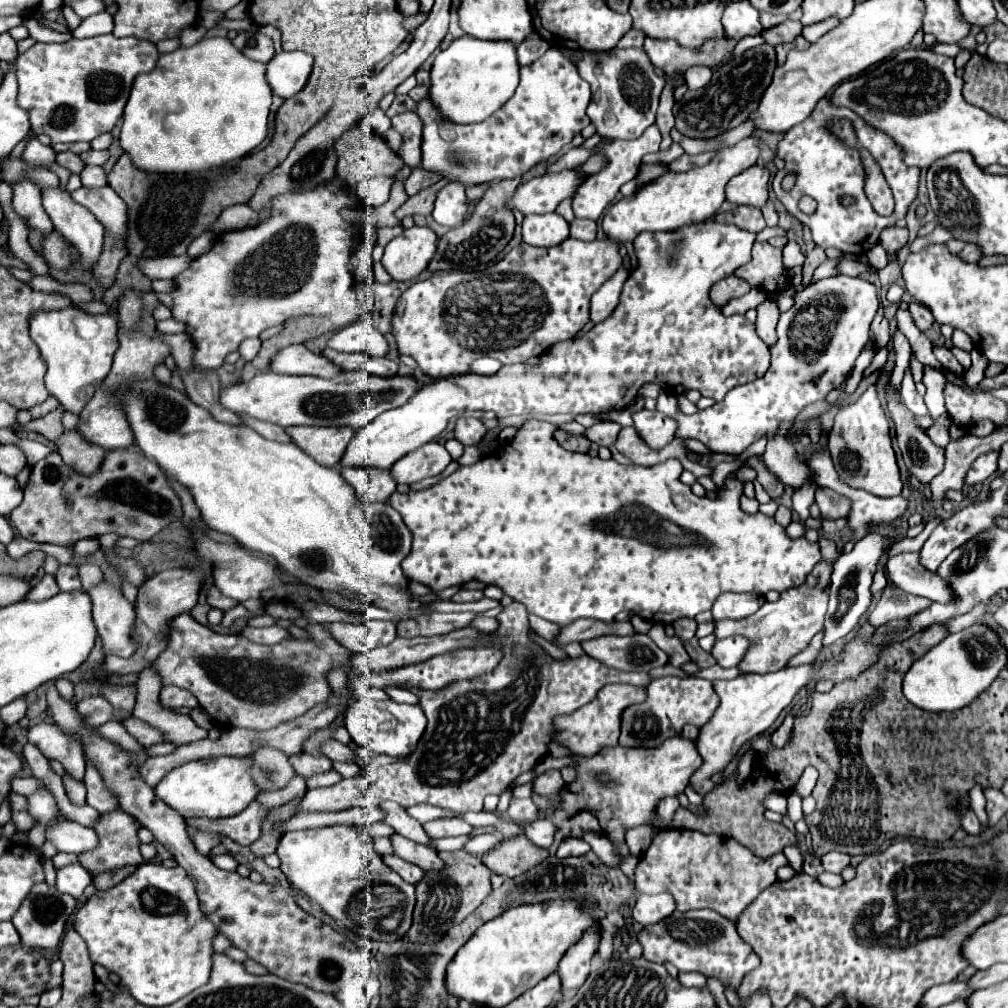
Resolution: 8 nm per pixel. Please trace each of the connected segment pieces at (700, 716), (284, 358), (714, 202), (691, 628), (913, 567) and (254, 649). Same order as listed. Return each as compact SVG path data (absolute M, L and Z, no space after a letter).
M665 676L653 680L647 690L647 698L641 704L631 704L621 714L621 736L619 744L625 748L655 748L669 736L679 736L685 724L707 724L719 706L719 696L713 684L703 678L675 678Z
M291 344L281 348L281 352L273 356L269 370L277 374L309 374L323 378L331 378L339 372L339 368L333 366L325 356L313 354L303 344Z
M753 136L743 138L735 146L721 148L715 158L701 166L691 168L689 172L667 172L653 180L653 184L645 184L633 196L621 198L613 206L609 206L607 214L603 216L603 230L607 238L615 242L633 242L635 236L643 230L657 232L657 230L677 230L685 224L699 224L709 220L717 214L721 204L725 202L725 184L737 176L739 172L753 166L759 158L759 140Z
M681 618L681 620L677 620L677 622L673 624L673 628L675 628L675 634L685 642L685 640L689 640L689 638L695 636L697 622L691 620L691 618Z
M917 552L891 556L887 562L887 576L891 578L891 582L895 582L895 586L909 594L917 594L941 604L947 604L951 600L949 586L935 572L927 572L919 564Z
M185 612L171 620L167 628L167 648L155 660L155 668L163 684L175 684L193 692L213 722L249 730L269 730L325 702L331 694L325 678L331 668L341 666L347 674L351 670L349 652L339 646L321 624L309 624L307 632L311 640L293 638L275 646L261 646L245 640L241 634L221 636Z

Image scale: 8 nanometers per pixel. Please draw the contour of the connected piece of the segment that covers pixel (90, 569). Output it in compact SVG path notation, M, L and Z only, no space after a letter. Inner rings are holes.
M83 565L79 567L78 574L83 586L97 585L103 579L102 570L96 565Z

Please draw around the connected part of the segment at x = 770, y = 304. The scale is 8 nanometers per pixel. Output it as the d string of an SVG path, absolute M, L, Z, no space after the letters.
M765 300L757 306L757 334L761 336L761 340L767 344L767 346L773 346L775 340L777 340L777 334L775 334L775 326L777 326L777 320L779 320L779 308L777 308L777 302L773 300Z

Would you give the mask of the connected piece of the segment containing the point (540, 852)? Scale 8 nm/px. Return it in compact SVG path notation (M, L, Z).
M517 834L513 838L503 838L493 850L485 852L481 860L493 874L503 878L521 876L521 872L529 872L543 860L549 858L545 848L537 848L525 834Z

